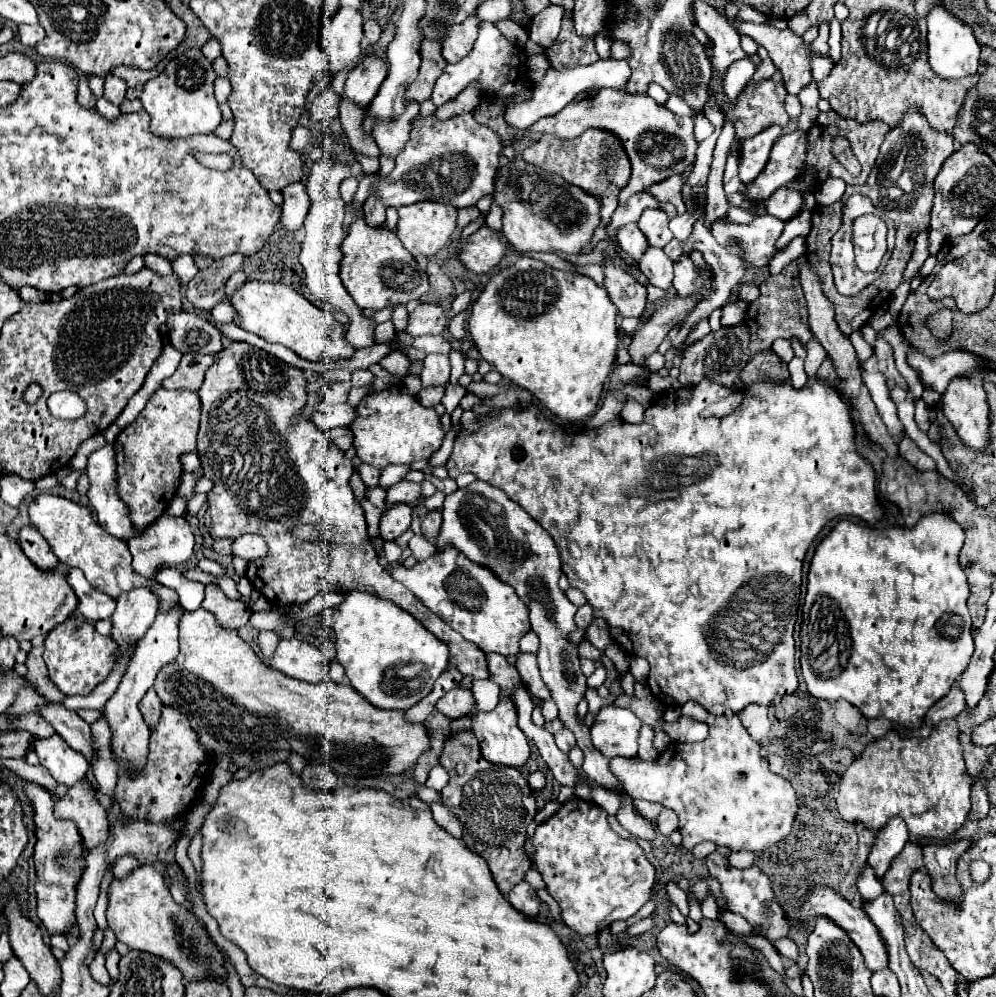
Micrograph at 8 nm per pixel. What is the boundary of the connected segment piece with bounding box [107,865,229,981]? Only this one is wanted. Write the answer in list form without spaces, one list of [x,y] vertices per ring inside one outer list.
[[[141,865],[125,879],[113,881],[109,885],[107,923],[117,941],[125,943],[129,949],[171,961],[173,967],[183,973],[185,981],[227,981],[229,977],[225,969],[227,955],[209,937],[201,919],[193,915],[185,905],[173,901],[169,885],[155,865]]]

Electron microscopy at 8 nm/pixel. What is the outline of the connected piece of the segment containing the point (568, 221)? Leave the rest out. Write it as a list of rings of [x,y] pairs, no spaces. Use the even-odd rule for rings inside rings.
[[[521,157],[501,163],[493,201],[503,207],[503,237],[519,251],[541,253],[567,253],[579,255],[591,241],[601,225],[601,203],[597,197],[567,183],[563,177],[545,173]]]

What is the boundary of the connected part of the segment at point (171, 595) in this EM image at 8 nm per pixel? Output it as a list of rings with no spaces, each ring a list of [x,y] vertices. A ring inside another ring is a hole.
[[[157,585],[153,591],[161,597],[161,607],[159,607],[159,611],[167,611],[171,605],[177,603],[177,593],[175,593],[173,589],[163,587],[163,585]]]

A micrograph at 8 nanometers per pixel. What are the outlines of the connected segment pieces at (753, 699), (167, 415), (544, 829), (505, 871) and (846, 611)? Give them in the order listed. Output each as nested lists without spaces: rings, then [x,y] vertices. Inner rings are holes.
[[[703,377],[701,383],[693,387],[681,387],[677,391],[657,395],[657,401],[645,411],[645,419],[639,425],[623,423],[615,427],[611,423],[605,423],[575,437],[559,431],[559,427],[555,427],[541,411],[537,411],[535,405],[527,405],[523,413],[513,413],[513,409],[491,409],[491,413],[495,417],[479,417],[479,433],[473,435],[469,431],[463,431],[457,437],[453,453],[447,461],[449,477],[455,479],[467,471],[475,473],[477,479],[503,489],[535,521],[539,521],[549,531],[549,535],[553,535],[561,555],[561,567],[569,577],[569,585],[577,587],[587,597],[587,601],[595,609],[595,617],[603,617],[609,621],[611,637],[629,655],[641,655],[649,661],[651,671],[647,677],[647,685],[659,703],[671,707],[685,705],[689,699],[693,699],[701,703],[711,715],[725,715],[727,711],[739,713],[751,703],[769,707],[773,705],[775,697],[783,699],[797,693],[799,679],[795,671],[793,627],[797,621],[803,559],[807,555],[807,549],[817,539],[821,529],[833,519],[861,517],[873,525],[879,523],[885,515],[885,509],[879,503],[875,491],[875,469],[857,451],[851,405],[843,399],[843,395],[839,395],[835,387],[831,387],[823,379],[815,379],[813,387],[805,385],[801,389],[795,389],[791,381],[785,381],[785,385],[765,385],[765,381],[757,381],[757,385],[749,387],[741,383],[733,387],[721,387]],[[729,393],[743,395],[741,405],[729,417],[701,417],[701,411],[705,407],[709,407],[713,401],[719,401],[721,397],[729,397]],[[569,543],[575,543],[581,549],[581,557],[571,557]]]
[[[157,389],[139,417],[125,427],[117,441],[115,441],[115,457],[117,457],[117,495],[129,509],[129,519],[137,531],[147,529],[167,507],[169,501],[175,497],[175,491],[181,481],[181,463],[179,457],[183,453],[195,451],[197,447],[197,431],[199,431],[199,417],[201,417],[201,399],[197,393],[191,391],[167,391]]]
[[[581,799],[563,803],[563,807],[549,821],[537,827],[533,843],[537,849],[533,863],[543,875],[549,895],[559,903],[563,921],[579,935],[603,931],[613,921],[627,921],[649,901],[649,891],[655,881],[655,867],[647,861],[645,851],[637,845],[637,841],[623,839],[609,827],[607,813],[595,803]]]
[[[453,733],[445,741],[441,765],[449,771],[449,783],[441,791],[441,801],[451,807],[463,823],[465,847],[487,861],[499,891],[507,895],[533,867],[523,849],[527,825],[537,815],[535,795],[527,777],[519,769],[485,761],[473,733]]]
[[[943,513],[927,515],[923,517],[913,529],[895,529],[895,527],[885,527],[885,529],[873,529],[873,527],[863,527],[851,519],[843,519],[835,525],[835,529],[817,545],[811,569],[807,575],[807,597],[803,605],[803,621],[801,621],[801,675],[807,683],[807,689],[813,697],[817,699],[827,699],[827,701],[837,701],[845,699],[851,705],[855,705],[863,717],[885,717],[889,721],[895,721],[907,729],[913,729],[917,723],[923,721],[925,713],[943,697],[949,693],[953,681],[967,669],[971,655],[973,655],[973,621],[967,611],[967,597],[969,597],[969,585],[967,577],[957,561],[959,551],[963,547],[965,533],[963,529]]]

